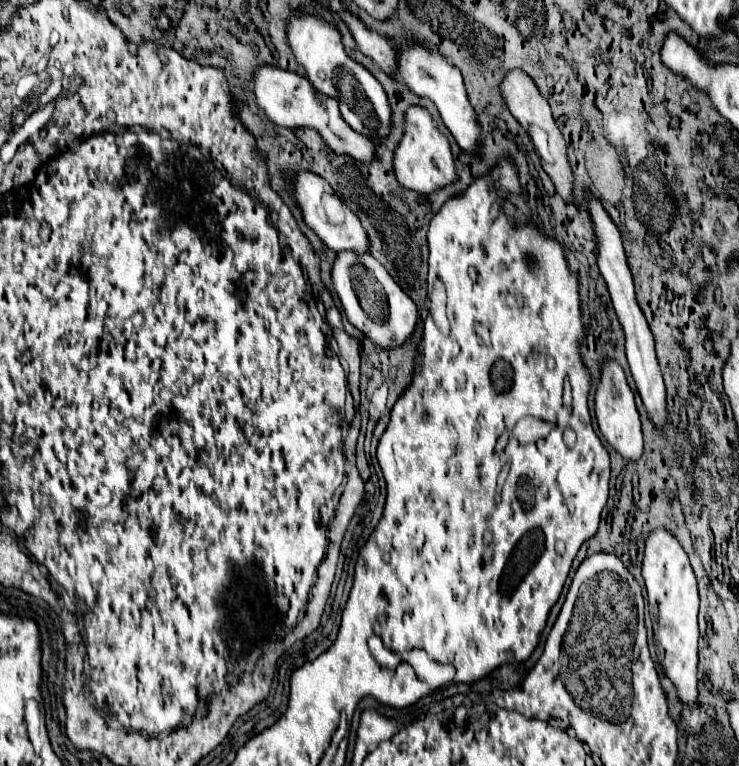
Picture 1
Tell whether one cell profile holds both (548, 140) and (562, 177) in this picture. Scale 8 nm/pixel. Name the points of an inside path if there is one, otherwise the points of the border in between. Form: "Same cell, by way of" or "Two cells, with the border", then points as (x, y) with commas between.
Same cell, by way of (558, 157)

